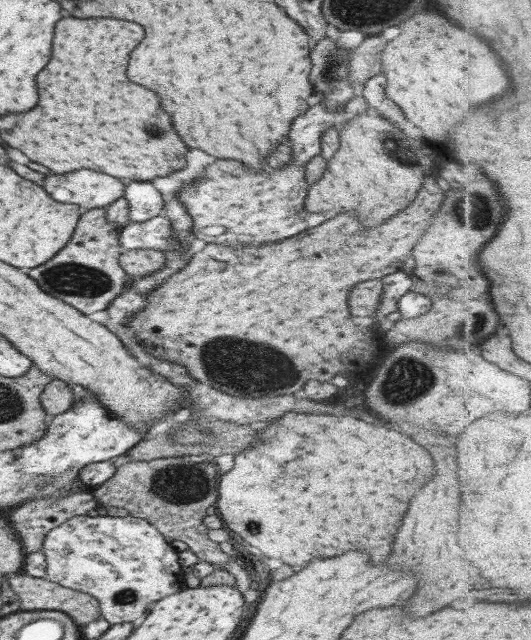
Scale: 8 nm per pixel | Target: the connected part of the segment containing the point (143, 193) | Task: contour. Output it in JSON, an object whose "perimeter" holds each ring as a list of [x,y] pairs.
{"perimeter":[[[129,182],[124,187],[123,197],[128,205],[128,214],[131,222],[142,222],[151,219],[164,207],[161,194],[151,182]]]}

